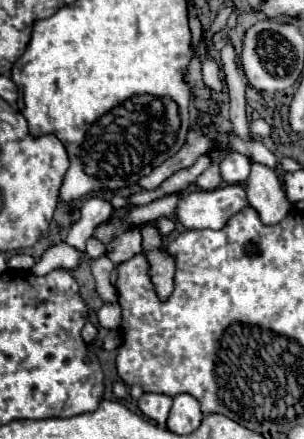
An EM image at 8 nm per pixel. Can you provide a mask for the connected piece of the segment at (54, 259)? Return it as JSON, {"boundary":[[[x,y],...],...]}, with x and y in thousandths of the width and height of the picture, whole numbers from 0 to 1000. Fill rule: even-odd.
{"boundary":[[[181,554],[141,576],[135,595],[115,599],[102,617],[115,626],[155,626],[181,613],[247,613],[260,595],[266,595],[266,576],[247,563],[220,554]]]}

